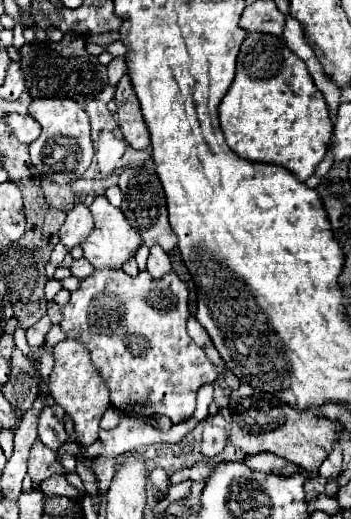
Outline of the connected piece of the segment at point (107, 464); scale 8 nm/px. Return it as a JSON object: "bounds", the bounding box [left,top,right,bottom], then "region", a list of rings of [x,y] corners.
{"bounds":[93,385,213,503],"region":[[[213,385],[201,387],[201,389],[199,389],[199,395],[197,395],[197,409],[195,409],[193,417],[191,417],[189,421],[183,421],[183,423],[179,423],[179,425],[173,425],[173,429],[169,429],[167,433],[155,431],[155,427],[153,427],[151,421],[141,419],[141,417],[137,417],[137,415],[125,415],[115,429],[101,431],[101,433],[99,433],[99,441],[103,443],[103,447],[101,447],[101,451],[97,453],[97,457],[93,459],[93,469],[95,469],[95,475],[97,475],[97,483],[99,483],[99,489],[97,489],[99,503],[101,503],[101,497],[103,497],[103,495],[107,493],[107,489],[109,489],[109,483],[111,483],[111,479],[113,479],[113,475],[115,475],[117,457],[119,457],[121,453],[135,451],[135,449],[139,449],[139,447],[149,447],[149,445],[153,445],[153,443],[169,443],[169,445],[171,445],[171,443],[181,443],[181,441],[185,439],[185,435],[191,433],[191,431],[195,429],[195,425],[201,423],[201,421],[209,415],[207,409],[209,409],[211,401],[213,401]]]}

